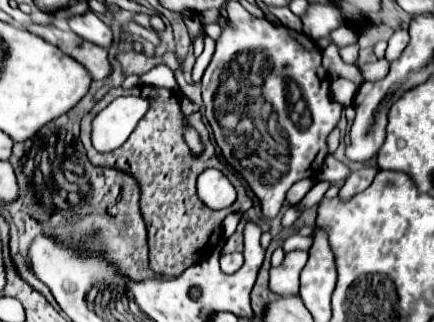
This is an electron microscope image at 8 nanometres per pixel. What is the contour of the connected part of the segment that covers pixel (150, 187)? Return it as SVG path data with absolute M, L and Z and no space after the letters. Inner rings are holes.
M138 85L134 89L122 89L122 87L110 89L104 95L104 99L98 101L94 105L94 109L82 117L82 123L80 123L80 141L86 149L88 159L94 165L104 165L104 167L114 165L114 167L130 171L138 179L138 183L142 187L142 217L148 225L150 267L152 267L152 271L166 275L166 277L178 277L190 265L198 263L204 257L204 249L206 249L208 241L212 241L210 239L212 233L216 233L220 229L220 223L228 213L248 211L252 207L252 199L248 197L246 185L244 185L244 181L240 181L240 175L230 165L226 165L218 159L216 147L212 143L212 135L208 133L206 125L202 123L200 113L190 115L190 127L194 127L200 133L200 139L204 145L204 151L200 155L194 155L188 149L188 145L184 143L184 115L180 115L178 97L168 89L154 89L154 87L142 87L142 85ZM120 95L144 95L144 97L158 97L158 99L150 101L152 105L150 105L148 113L142 117L142 121L136 125L136 129L132 131L132 135L128 137L128 141L122 147L118 147L110 153L98 153L90 145L90 121L114 97L120 97ZM208 167L220 169L238 191L238 199L226 209L212 211L198 197L196 179Z

